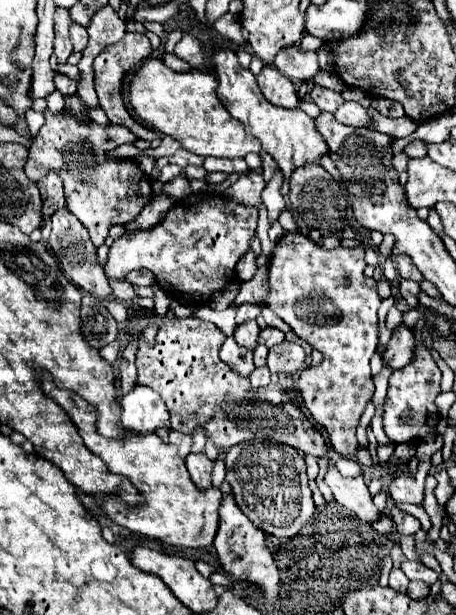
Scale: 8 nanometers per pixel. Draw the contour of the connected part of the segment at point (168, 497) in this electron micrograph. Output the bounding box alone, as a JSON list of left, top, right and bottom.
[41,374,221,548]

